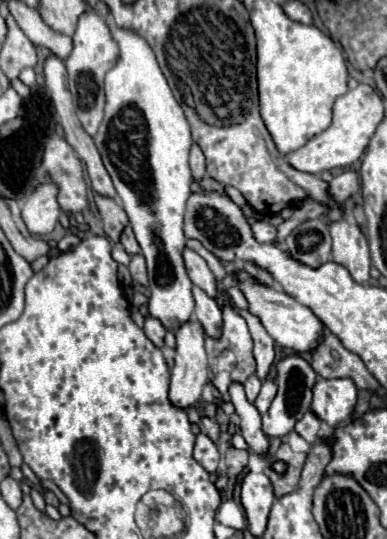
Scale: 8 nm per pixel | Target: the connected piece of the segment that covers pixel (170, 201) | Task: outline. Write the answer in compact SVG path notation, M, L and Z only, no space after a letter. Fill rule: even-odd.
M106 18L106 24L120 54L106 72L106 108L94 144L124 204L148 264L152 292L148 312L152 318L160 320L166 330L176 332L194 314L192 282L182 262L182 248L186 246L182 220L186 200L192 192L192 174L188 166L188 152L192 146L190 126L148 42L134 30L116 26L112 18Z

